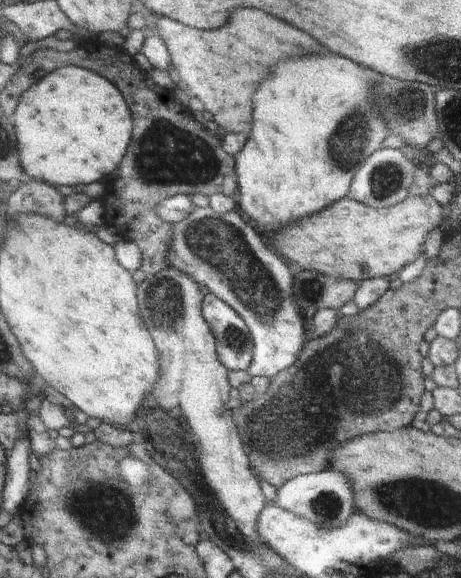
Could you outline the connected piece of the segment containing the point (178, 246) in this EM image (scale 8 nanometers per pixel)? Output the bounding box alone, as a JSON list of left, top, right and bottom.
[169,207,309,380]

